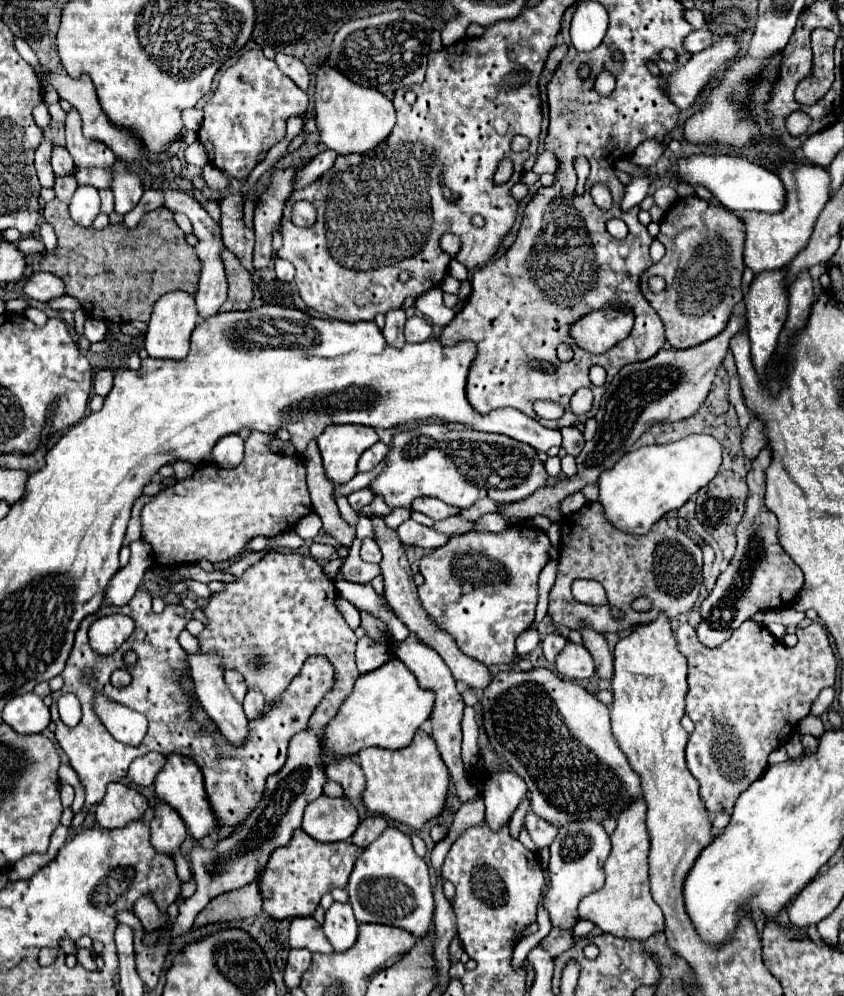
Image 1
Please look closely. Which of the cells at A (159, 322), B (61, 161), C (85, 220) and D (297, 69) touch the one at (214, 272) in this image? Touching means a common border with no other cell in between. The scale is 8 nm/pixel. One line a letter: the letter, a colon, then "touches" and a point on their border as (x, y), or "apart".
A: touches (196, 307)
B: apart
C: apart
D: apart

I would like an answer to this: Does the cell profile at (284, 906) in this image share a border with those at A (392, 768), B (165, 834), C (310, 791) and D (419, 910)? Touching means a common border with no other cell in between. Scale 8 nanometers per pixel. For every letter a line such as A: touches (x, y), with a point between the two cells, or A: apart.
A: apart
B: apart
C: touches (276, 848)
D: touches (352, 869)

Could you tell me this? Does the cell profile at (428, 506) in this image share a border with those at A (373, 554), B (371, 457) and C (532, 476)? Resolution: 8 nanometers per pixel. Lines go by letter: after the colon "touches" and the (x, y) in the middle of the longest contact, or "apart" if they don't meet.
A: apart
B: apart
C: touches (437, 500)

